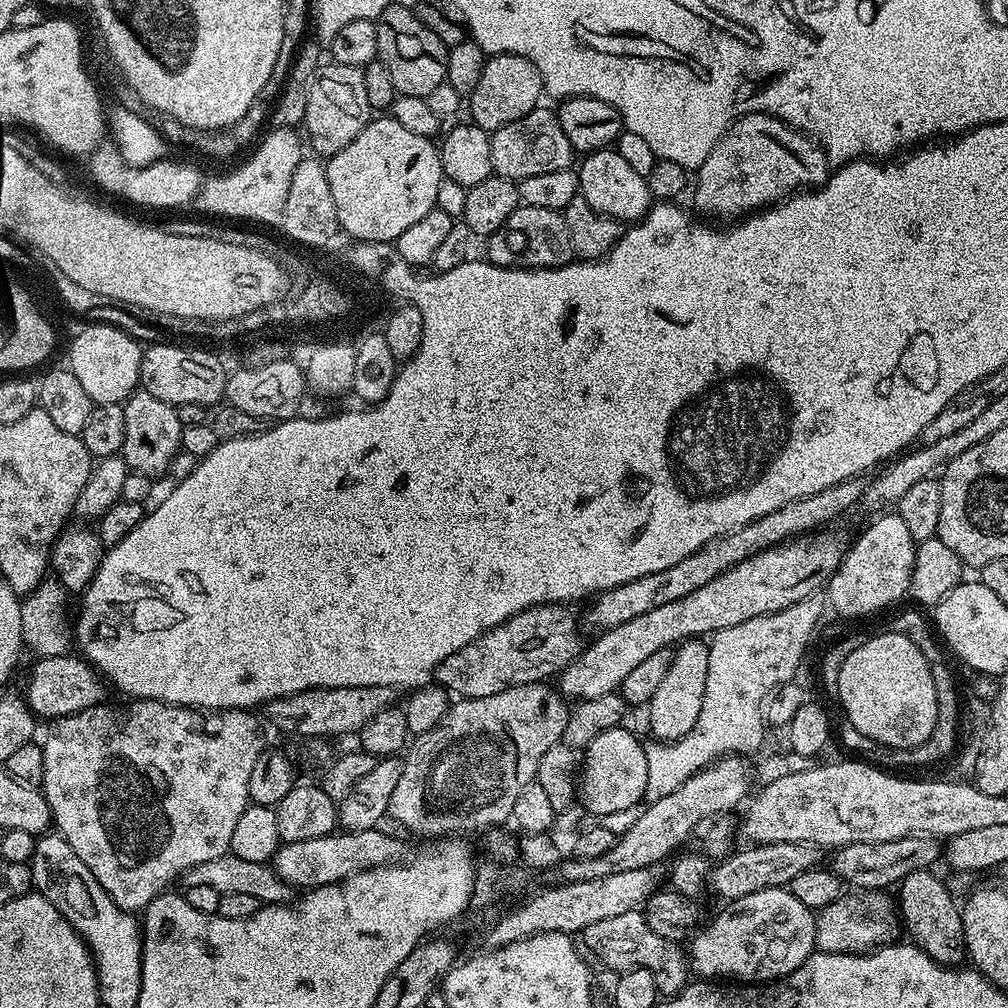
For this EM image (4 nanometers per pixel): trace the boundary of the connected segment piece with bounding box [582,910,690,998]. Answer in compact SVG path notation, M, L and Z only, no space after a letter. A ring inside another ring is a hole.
M643 911L618 914L618 918L606 918L602 922L594 922L594 926L586 926L582 934L582 944L585 949L588 947L606 967L616 968L617 973L631 968L650 970L650 974L654 974L654 982L661 997L675 996L683 990L685 984L689 983L690 965L685 949L675 940L667 940L654 934L654 930L646 926Z

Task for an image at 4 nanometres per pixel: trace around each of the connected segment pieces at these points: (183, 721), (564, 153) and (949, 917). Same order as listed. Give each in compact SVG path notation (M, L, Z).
M132 700L125 708L108 708L107 703L94 706L90 710L82 710L78 714L63 716L51 725L52 733L42 740L44 750L44 782L42 791L52 811L52 823L55 831L70 842L70 850L90 866L90 874L98 878L102 890L123 912L139 913L148 907L149 902L173 887L172 880L179 881L186 870L198 866L202 862L211 862L219 856L229 855L234 826L238 826L238 818L249 806L248 787L250 774L257 764L258 758L266 751L264 736L260 733L260 724L253 713L248 710L222 712L211 717L212 729L208 732L208 724L195 708L179 708L177 704L163 704L157 700Z
M538 106L530 110L526 118L518 118L518 122L510 122L510 126L502 126L497 132L491 133L490 162L495 175L518 182L522 178L531 178L533 174L550 174L554 170L573 167L574 149L570 146L570 138L566 138L562 126L558 126L555 111L551 107L549 109L544 107Z
M925 870L914 874L906 874L906 878L901 880L898 885L900 893L895 893L894 900L898 905L898 916L902 921L903 931L905 928L910 934L909 939L938 963L948 967L955 967L961 965L967 955L965 932L960 917L961 905L958 900L952 897L951 890L934 873L935 871Z

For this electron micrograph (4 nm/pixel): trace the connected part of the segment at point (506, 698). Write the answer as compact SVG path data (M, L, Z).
M544 682L523 684L490 694L490 698L457 699L434 730L426 730L407 745L402 756L402 778L398 778L398 787L390 797L388 816L408 832L428 836L424 838L464 838L467 832L484 834L509 823L518 794L535 781L542 754L564 738L570 708L565 697L548 686Z

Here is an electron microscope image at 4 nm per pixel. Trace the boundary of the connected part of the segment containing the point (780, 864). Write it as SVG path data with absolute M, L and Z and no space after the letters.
M774 842L773 844L752 844L744 846L741 852L733 851L731 854L725 855L719 861L720 864L711 869L706 877L707 887L712 888L712 892L716 896L721 896L721 901L737 900L738 898L746 898L746 894L754 894L758 890L766 890L767 888L782 888L789 884L797 874L802 874L802 870L810 870L811 868L819 868L825 863L825 849L818 844L810 842Z

